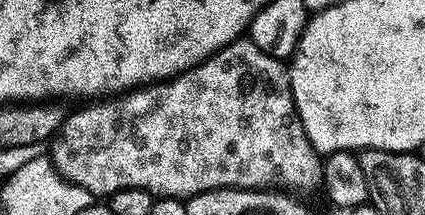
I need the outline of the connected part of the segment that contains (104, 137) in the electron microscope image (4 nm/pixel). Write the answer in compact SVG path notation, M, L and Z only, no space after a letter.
M237 39L229 45L223 45L217 53L210 54L205 61L187 69L185 73L177 73L176 76L149 84L147 87L137 87L123 95L109 96L107 99L88 103L85 109L77 113L69 112L64 119L64 126L56 132L50 141L50 156L54 167L70 183L90 191L97 198L107 198L109 193L125 189L126 187L138 187L149 189L157 198L179 197L187 199L205 193L211 189L258 189L261 187L289 187L291 190L310 189L314 185L319 186L324 179L324 163L321 154L310 143L306 131L296 115L296 104L292 98L292 88L288 83L288 71L285 62L279 57L272 57L264 50L257 47L250 39Z

